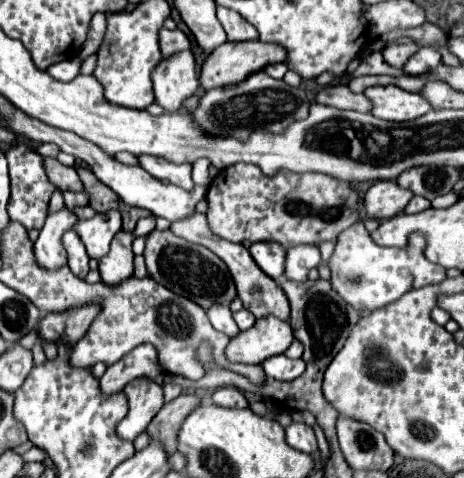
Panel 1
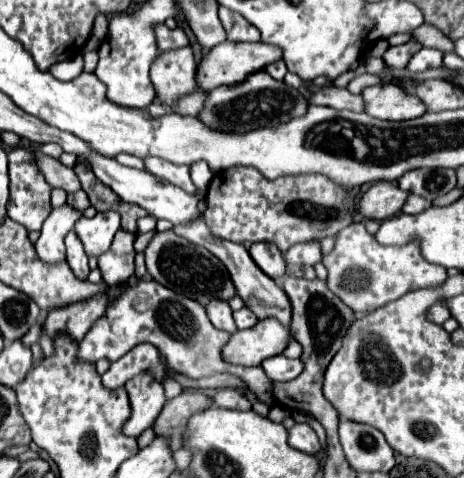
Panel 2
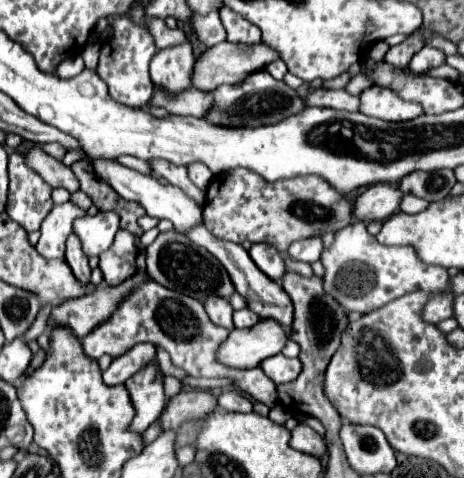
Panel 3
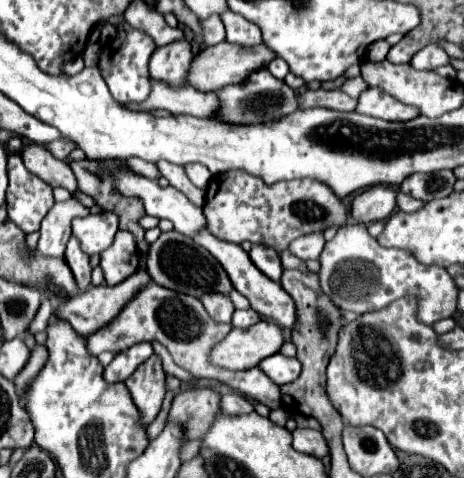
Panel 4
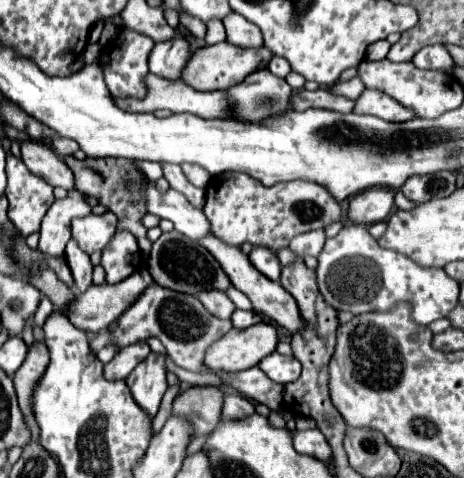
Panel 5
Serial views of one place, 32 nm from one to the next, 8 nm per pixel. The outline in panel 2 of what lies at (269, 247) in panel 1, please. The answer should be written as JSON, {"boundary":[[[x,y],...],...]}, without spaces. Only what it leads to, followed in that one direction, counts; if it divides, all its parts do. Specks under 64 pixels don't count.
{"boundary":[[[268,242],[252,244],[250,256],[258,264],[258,268],[264,274],[268,274],[272,280],[280,280],[286,274],[286,260],[274,244],[268,244]]]}

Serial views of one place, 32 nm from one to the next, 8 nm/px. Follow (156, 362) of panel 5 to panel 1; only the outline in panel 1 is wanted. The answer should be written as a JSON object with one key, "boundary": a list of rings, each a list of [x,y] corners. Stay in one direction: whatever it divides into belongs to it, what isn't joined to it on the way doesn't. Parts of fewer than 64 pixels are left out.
{"boundary":[[[138,378],[126,384],[124,388],[128,396],[128,416],[118,424],[116,432],[124,440],[134,440],[138,434],[142,434],[152,418],[158,414],[158,410],[164,404],[164,392],[162,386],[156,384],[150,378]]]}

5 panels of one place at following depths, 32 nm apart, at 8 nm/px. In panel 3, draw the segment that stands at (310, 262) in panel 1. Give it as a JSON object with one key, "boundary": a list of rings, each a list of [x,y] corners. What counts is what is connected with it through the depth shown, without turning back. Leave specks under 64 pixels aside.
{"boundary":[[[310,236],[304,240],[296,240],[290,244],[288,254],[296,260],[304,260],[304,262],[314,262],[320,260],[322,254],[322,236]]]}

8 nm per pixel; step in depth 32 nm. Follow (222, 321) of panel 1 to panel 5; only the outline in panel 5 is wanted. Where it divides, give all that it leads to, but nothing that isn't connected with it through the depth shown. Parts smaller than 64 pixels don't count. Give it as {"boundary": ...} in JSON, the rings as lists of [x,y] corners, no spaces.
{"boundary":[[[204,290],[204,292],[200,292],[198,300],[200,300],[214,316],[218,316],[218,318],[230,318],[232,312],[236,310],[236,306],[232,304],[232,300],[230,300],[224,292],[220,292],[220,290]]]}

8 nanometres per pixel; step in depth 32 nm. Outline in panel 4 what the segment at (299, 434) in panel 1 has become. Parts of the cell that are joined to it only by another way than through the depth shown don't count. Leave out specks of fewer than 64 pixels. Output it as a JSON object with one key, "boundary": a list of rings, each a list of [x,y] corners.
{"boundary":[[[296,428],[292,432],[292,436],[294,436],[294,442],[292,442],[294,450],[298,450],[302,454],[310,454],[310,456],[316,456],[320,460],[330,454],[330,448],[328,448],[320,430],[310,430],[310,428],[300,430],[300,428]]]}

